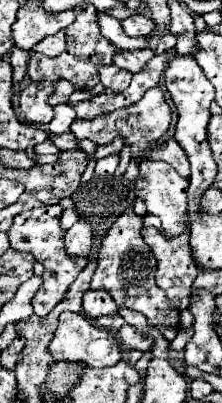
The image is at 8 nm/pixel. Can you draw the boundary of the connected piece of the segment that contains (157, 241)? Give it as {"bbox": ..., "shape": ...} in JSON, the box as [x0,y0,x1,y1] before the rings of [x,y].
{"bbox":[141,227,199,311],"shape":[[[143,227],[141,233],[157,259],[157,285],[167,291],[179,311],[187,309],[191,285],[199,273],[189,249],[189,233],[171,239],[155,227]]]}

